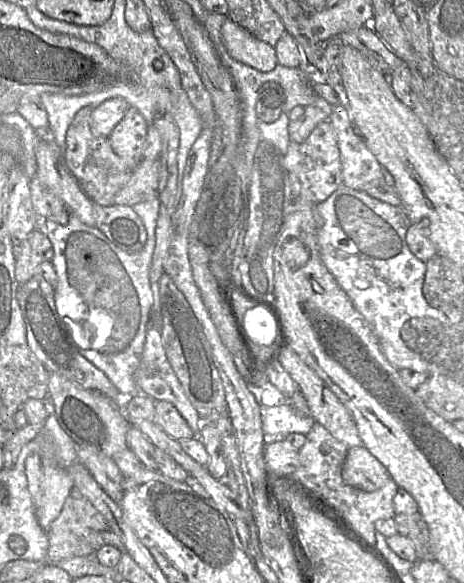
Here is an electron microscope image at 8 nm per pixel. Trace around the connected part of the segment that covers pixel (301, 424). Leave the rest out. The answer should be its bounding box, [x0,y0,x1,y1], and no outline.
[260,403,316,444]

